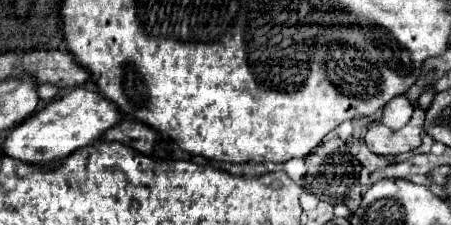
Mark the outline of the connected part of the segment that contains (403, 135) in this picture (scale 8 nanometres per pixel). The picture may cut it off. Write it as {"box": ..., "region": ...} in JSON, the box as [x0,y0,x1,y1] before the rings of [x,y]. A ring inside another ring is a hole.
{"box":[364,106,426,156],"region":[[[416,106],[410,122],[402,130],[390,130],[388,126],[374,122],[364,136],[364,144],[370,148],[370,152],[380,156],[398,156],[404,152],[412,152],[422,142],[424,116],[426,112]]]}

